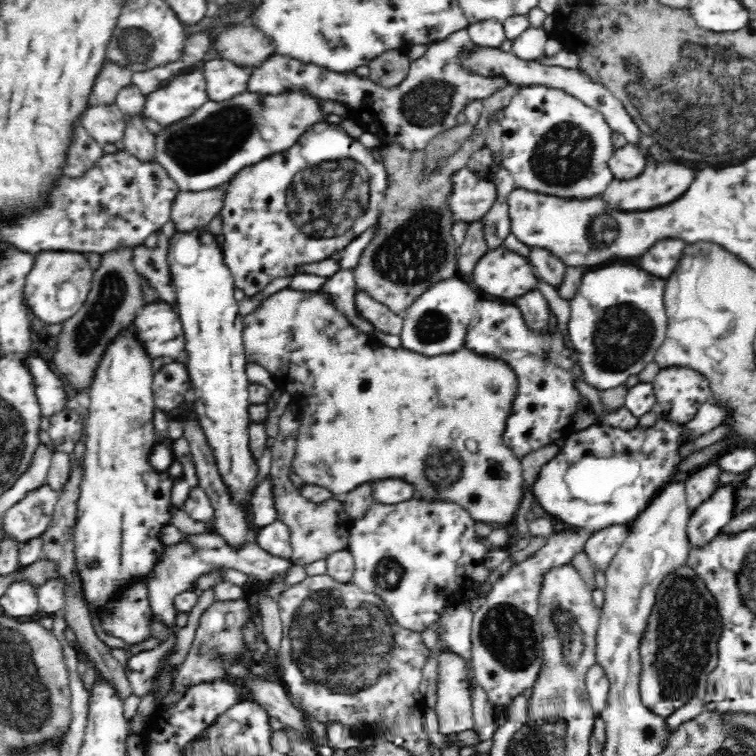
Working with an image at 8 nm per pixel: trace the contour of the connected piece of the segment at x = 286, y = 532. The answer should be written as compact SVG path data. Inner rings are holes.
M280 520L261 527L253 540L272 556L288 560L292 558L291 532L288 526Z

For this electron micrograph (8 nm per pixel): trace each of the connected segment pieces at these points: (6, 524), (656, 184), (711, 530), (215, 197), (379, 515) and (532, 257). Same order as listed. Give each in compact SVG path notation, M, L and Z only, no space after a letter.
M47 484L40 485L38 488L27 492L20 502L14 504L5 512L2 528L4 530L3 537L10 537L18 544L44 534L51 524L57 500L58 492L52 490Z
M647 162L646 170L640 174L640 177L634 178L634 180L615 179L606 188L601 198L606 205L616 208L619 212L644 212L678 200L687 192L692 180L694 180L694 172L682 164Z
M732 483L721 485L712 496L691 514L687 535L690 548L701 549L720 534L722 526L732 520L734 489Z
M227 184L198 193L180 191L170 206L169 220L174 222L175 232L206 230L211 220L221 212L226 188Z
M406 500L400 504L373 504L366 514L353 523L349 546L355 562L351 582L366 592L374 592L391 610L398 625L421 633L434 625L442 611L456 602L456 595L472 588L473 568L482 565L489 544L480 542L474 526L476 521L458 504L452 501L428 502Z
M530 248L528 262L534 268L534 274L538 280L548 282L558 290L560 284L564 284L564 274L566 274L566 263L556 256L552 256L548 249Z

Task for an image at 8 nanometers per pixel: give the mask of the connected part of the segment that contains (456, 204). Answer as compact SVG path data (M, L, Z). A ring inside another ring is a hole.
M462 168L451 177L451 192L446 203L456 222L472 223L482 219L494 204L495 185L485 174Z

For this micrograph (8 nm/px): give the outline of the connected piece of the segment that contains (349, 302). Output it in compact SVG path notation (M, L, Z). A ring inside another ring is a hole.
M340 269L334 275L327 277L320 290L324 296L328 296L328 300L337 306L338 310L341 310L342 314L345 314L355 326L359 327L359 330L369 336L376 331L370 326L370 323L366 322L366 319L360 317L360 313L354 307L357 289L352 269Z

